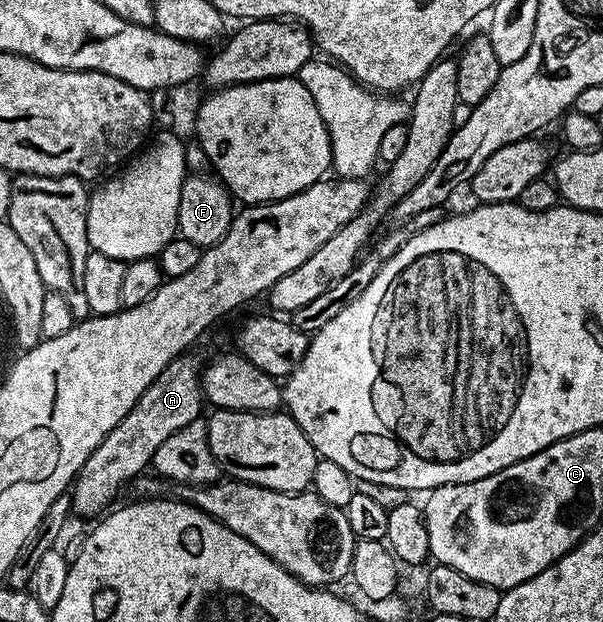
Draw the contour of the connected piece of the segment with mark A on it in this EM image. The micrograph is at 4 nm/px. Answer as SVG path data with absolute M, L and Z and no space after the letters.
M183 353L162 370L160 377L156 377L152 385L148 385L148 389L139 397L132 410L119 421L116 429L112 429L112 433L108 433L104 441L100 441L100 445L92 449L88 461L84 461L75 475L69 492L73 514L101 516L111 506L109 503L117 497L118 490L126 482L127 486L139 478L153 464L154 454L160 445L172 433L183 429L203 414L202 407L204 408L204 396L200 363L190 353Z

